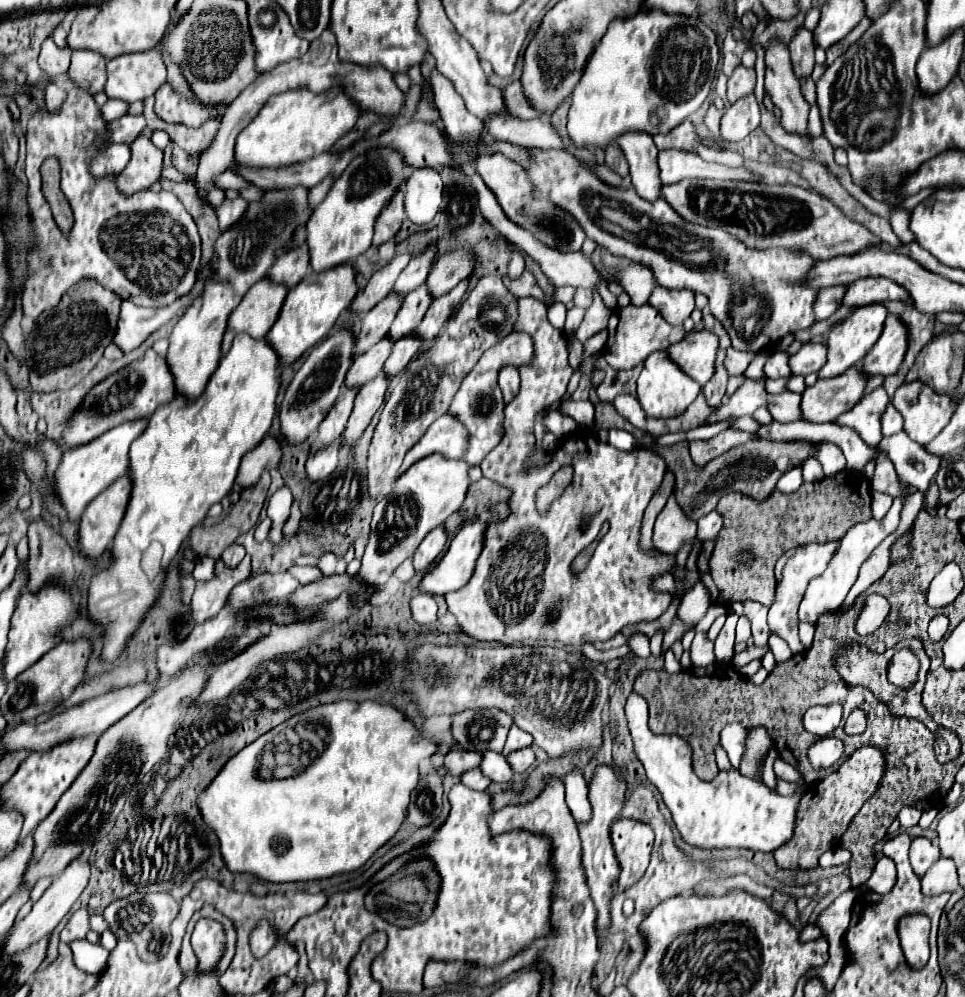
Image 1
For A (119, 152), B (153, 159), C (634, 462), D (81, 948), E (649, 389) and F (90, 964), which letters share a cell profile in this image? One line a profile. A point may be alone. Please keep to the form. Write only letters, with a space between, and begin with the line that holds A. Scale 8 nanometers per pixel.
A
B
C
D F
E

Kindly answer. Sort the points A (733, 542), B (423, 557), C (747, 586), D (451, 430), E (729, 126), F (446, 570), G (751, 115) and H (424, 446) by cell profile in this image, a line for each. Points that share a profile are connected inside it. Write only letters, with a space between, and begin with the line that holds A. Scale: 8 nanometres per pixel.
A C
B
D H
E G
F

